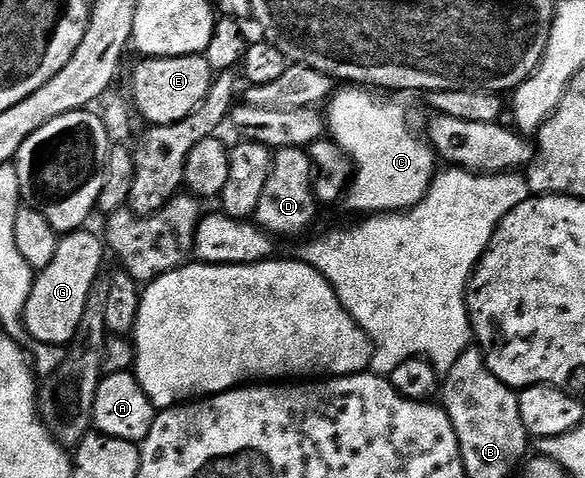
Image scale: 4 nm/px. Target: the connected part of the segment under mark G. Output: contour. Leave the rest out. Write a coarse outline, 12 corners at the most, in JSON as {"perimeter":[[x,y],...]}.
{"perimeter":[[61,235],[23,315],[33,341],[71,345],[105,241]]}

